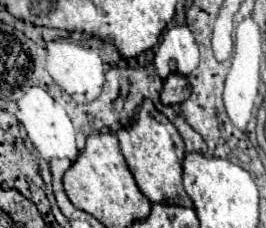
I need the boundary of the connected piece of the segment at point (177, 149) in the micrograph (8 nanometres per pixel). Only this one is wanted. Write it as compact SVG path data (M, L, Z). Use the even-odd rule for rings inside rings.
M150 99L142 101L138 109L138 119L118 131L118 141L140 191L150 199L150 203L172 203L192 207L192 201L182 187L184 141L178 135L176 127L152 105Z

